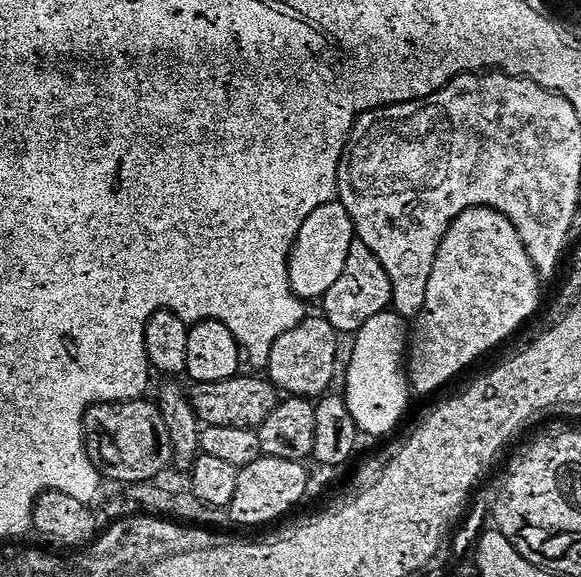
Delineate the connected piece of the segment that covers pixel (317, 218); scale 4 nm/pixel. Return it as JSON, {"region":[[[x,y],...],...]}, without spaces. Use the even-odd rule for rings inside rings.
{"region":[[[335,200],[324,204],[324,208],[316,208],[308,220],[304,220],[304,228],[300,228],[300,236],[295,237],[294,246],[291,248],[290,267],[288,276],[292,284],[292,290],[296,292],[298,298],[303,300],[321,300],[325,298],[328,288],[336,284],[336,280],[344,273],[344,263],[348,261],[348,248],[356,241],[352,216],[348,216],[348,208],[344,208],[341,201]]]}

